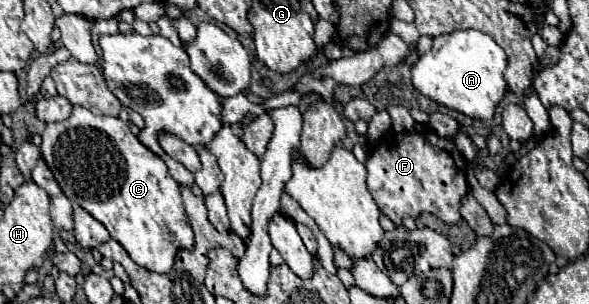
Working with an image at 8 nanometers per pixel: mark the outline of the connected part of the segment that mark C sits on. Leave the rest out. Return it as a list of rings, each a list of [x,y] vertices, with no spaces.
[[[75,107],[69,119],[49,123],[41,137],[41,155],[63,193],[69,197],[69,201],[81,205],[87,213],[101,221],[111,233],[111,239],[119,241],[137,265],[155,273],[169,273],[177,253],[193,247],[193,229],[181,201],[179,183],[169,175],[167,165],[151,149],[139,143],[139,139],[131,133],[129,123],[121,121],[119,117],[95,115],[85,107]]]

